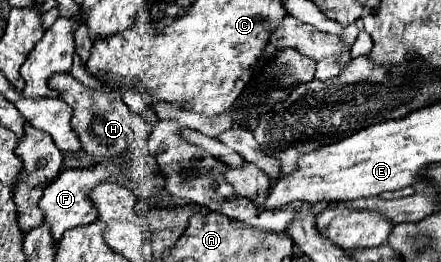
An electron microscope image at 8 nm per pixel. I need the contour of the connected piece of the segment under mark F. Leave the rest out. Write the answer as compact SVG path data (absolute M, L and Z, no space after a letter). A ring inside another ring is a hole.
M105 160L105 162L85 166L85 168L65 168L57 174L57 178L45 188L43 198L39 202L45 214L45 222L51 224L51 234L55 240L61 240L67 228L83 226L97 220L97 208L93 206L93 202L89 202L89 190L93 190L93 186L105 180L111 180L115 172L117 172L117 160Z

